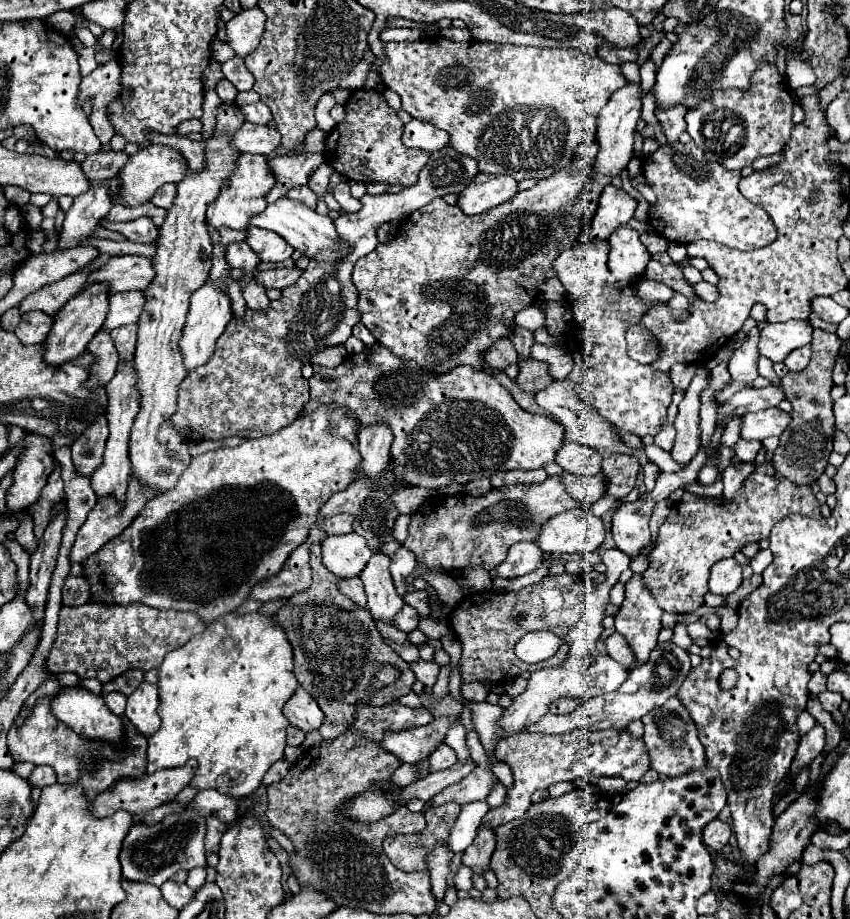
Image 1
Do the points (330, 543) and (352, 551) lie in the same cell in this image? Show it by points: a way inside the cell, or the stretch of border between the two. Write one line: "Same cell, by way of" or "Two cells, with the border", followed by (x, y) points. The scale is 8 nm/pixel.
Same cell, by way of (347, 549)

